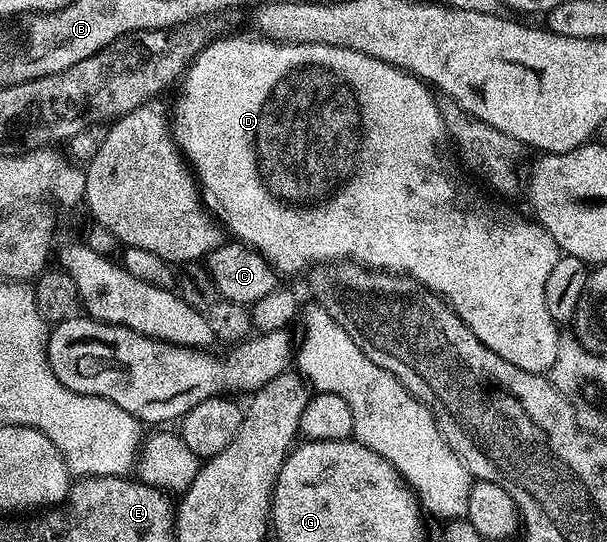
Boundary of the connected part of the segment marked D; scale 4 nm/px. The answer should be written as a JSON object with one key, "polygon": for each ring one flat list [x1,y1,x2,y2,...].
{"polygon":[[264,37,256,38,214,38,206,45,189,64,180,84,181,97,177,101,177,112,171,115,171,130,177,146,181,148,201,188,205,206,220,220,224,230,228,234,230,231,234,240,260,253,282,276,293,275,305,266,308,268,324,261,352,260,385,273,402,271,410,275,410,280,422,283,436,295,444,297,455,314,465,322,467,329,471,329,471,333,475,333,475,337,479,337,479,341,483,341,491,353,499,353,503,361,511,361,511,365,519,365,519,369,527,369,536,375,548,372,548,367,558,362,559,324,553,320,551,313,547,313,545,286,547,277,551,277,551,269,555,269,563,252,557,246,555,237,551,237,551,233,547,233,540,223,532,218,524,219,519,212,501,203,484,199,464,179,466,176,460,170,457,172,449,168,441,152,441,138,446,138,447,125,441,121,441,111,436,101,429,96,430,88,417,76,402,71,400,67,392,67,390,63,355,49,326,43,275,43]]}

